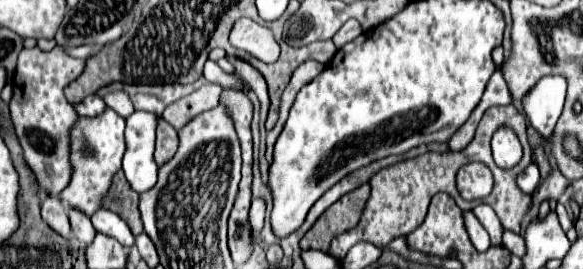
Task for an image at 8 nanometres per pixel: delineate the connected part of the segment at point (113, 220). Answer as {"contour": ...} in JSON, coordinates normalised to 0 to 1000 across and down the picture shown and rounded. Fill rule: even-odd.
{"contour":[[[170,777],[170,784],[160,792],[156,822],[160,822],[160,844],[163,844],[166,859],[197,881],[208,911],[214,911],[214,918],[228,918],[228,911],[232,911],[228,866],[221,859],[218,829],[211,829],[201,792],[194,792],[194,784],[187,784],[187,777]]]}

